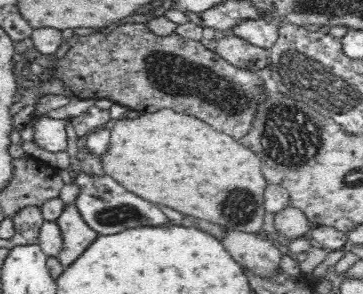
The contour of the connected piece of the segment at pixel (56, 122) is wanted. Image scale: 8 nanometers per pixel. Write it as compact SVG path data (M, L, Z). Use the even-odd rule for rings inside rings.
M36 114L28 123L33 128L33 142L49 152L65 152L71 118L53 119Z

